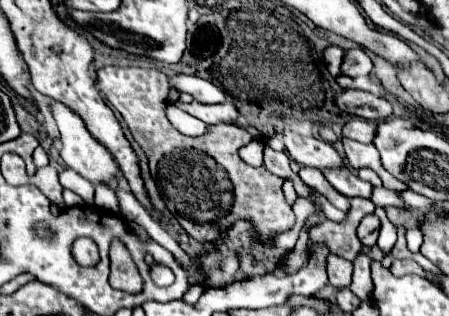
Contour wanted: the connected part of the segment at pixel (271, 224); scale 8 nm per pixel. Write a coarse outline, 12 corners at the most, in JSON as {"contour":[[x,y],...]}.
{"contour":[[111,65],[97,87],[201,243],[237,219],[289,229],[283,179],[235,125],[181,135],[163,71]]}

